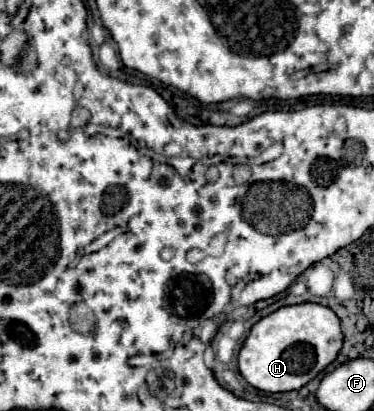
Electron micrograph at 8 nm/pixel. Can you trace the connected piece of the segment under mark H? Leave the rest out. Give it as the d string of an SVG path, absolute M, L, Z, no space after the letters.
M317 303L287 305L253 325L239 351L239 371L247 383L267 393L301 389L337 359L341 345L341 321L329 307Z

